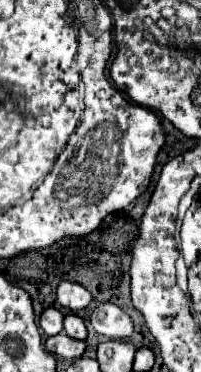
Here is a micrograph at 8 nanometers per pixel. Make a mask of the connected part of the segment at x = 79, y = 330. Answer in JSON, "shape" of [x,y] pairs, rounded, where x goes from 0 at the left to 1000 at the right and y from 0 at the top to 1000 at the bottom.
{"shape":[[[333,844],[323,860],[313,860],[313,887],[333,903],[353,909],[393,909],[393,914],[423,914],[433,909],[433,887],[423,887],[423,871],[393,849],[373,844]]]}

